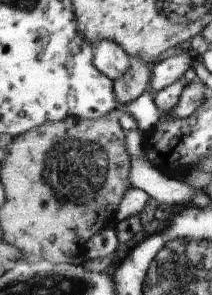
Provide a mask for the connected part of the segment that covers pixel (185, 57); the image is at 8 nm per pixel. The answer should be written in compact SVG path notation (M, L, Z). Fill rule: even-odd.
M187 45L183 46L180 54L169 56L156 62L150 71L151 81L148 82L152 92L157 92L174 82L183 79L185 70L191 67L191 59L187 51Z

